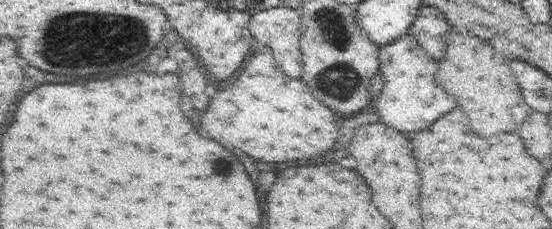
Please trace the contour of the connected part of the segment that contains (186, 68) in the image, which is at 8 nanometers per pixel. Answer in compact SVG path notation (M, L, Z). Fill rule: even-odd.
M176 49L173 52L168 51L168 56L177 61L177 76L183 82L184 94L190 98L196 109L206 111L209 102L205 95L206 79L203 76L206 73L200 72L202 67L197 65L198 59L195 60L191 53L191 49Z

